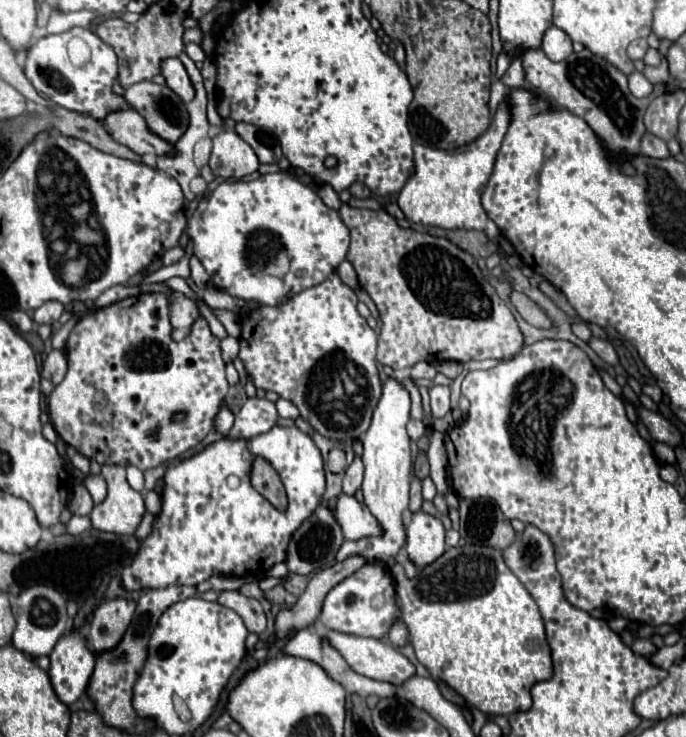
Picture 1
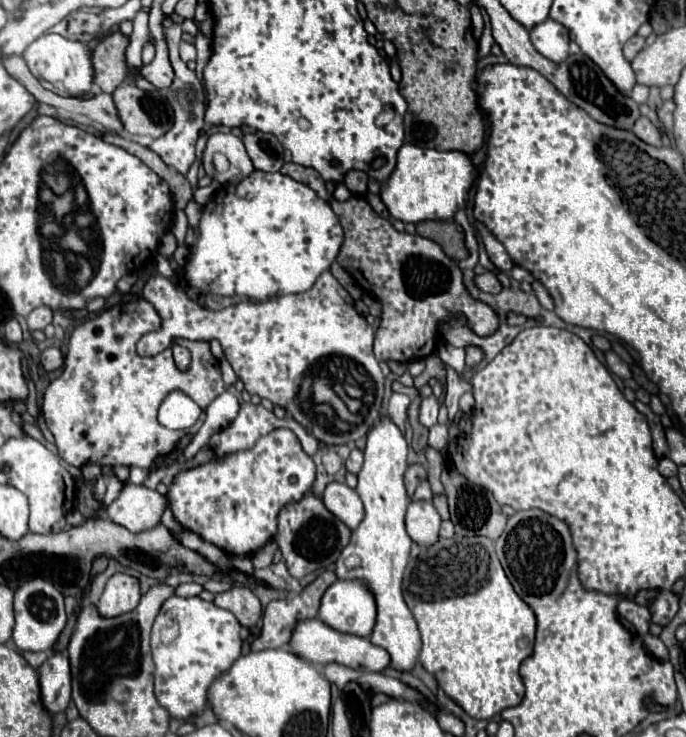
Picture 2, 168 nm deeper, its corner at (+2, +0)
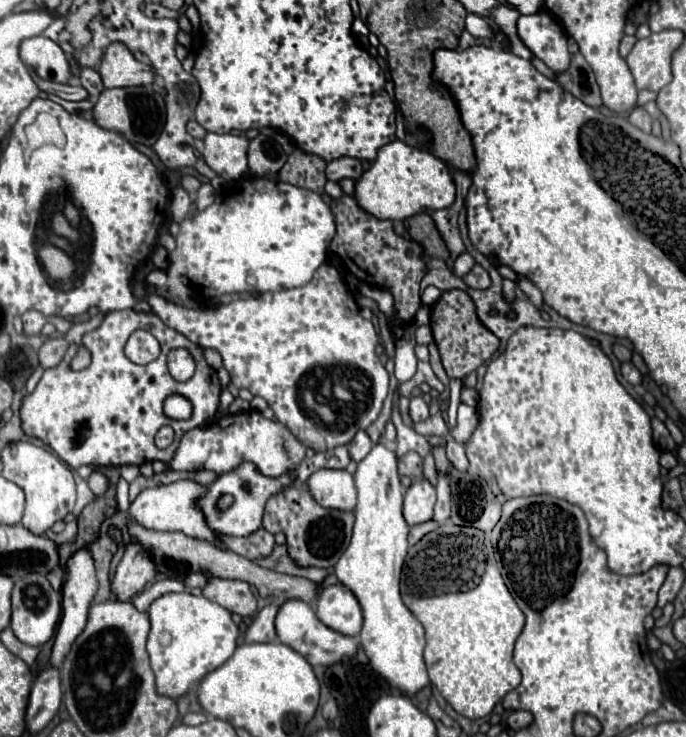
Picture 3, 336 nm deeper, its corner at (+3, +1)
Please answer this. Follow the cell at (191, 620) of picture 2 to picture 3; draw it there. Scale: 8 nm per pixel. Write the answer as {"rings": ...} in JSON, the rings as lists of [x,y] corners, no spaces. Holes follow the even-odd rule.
{"rings":[[[189,592],[163,594],[149,606],[149,622],[151,622],[151,632],[147,638],[147,652],[149,652],[151,668],[157,678],[157,692],[171,698],[179,698],[185,692],[189,692],[205,674],[227,662],[237,648],[239,628],[231,620],[231,612],[207,600],[205,596],[193,596]]]}

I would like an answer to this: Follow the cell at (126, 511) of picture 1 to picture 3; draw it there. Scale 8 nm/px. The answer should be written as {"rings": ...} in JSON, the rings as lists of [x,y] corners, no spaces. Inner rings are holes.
{"rings":[[[177,480],[177,482],[167,484],[167,486],[147,488],[135,498],[135,502],[129,508],[129,514],[145,528],[151,528],[151,530],[177,530],[177,532],[183,532],[191,538],[207,540],[207,542],[219,546],[215,534],[207,526],[207,520],[205,520],[199,504],[197,504],[199,498],[205,492],[207,492],[207,488],[199,482],[193,482],[193,480]]]}

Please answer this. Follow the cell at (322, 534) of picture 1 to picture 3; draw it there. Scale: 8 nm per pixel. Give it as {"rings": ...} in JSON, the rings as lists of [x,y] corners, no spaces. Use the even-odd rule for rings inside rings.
{"rings":[[[287,486],[283,492],[271,496],[265,504],[263,528],[281,528],[287,536],[289,556],[301,566],[317,566],[317,568],[333,568],[351,540],[355,516],[353,512],[343,510],[327,510],[319,506],[307,488]]]}

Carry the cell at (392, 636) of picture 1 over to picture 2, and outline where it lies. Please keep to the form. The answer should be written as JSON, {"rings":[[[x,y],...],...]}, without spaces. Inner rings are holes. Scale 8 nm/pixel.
{"rings":[[[384,415],[376,423],[366,439],[364,465],[358,473],[358,495],[364,503],[366,515],[356,531],[352,531],[350,543],[344,547],[336,561],[338,579],[366,579],[378,601],[378,617],[370,641],[386,649],[392,657],[390,667],[410,671],[418,661],[422,647],[416,621],[402,597],[402,573],[410,557],[410,537],[406,533],[405,515],[408,495],[404,484],[404,471],[408,467],[408,443],[394,421]]]}

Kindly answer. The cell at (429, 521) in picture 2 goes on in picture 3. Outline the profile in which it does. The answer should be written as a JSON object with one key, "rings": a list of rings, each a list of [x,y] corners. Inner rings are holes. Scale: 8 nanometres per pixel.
{"rings":[[[425,478],[413,480],[413,484],[405,492],[405,502],[403,502],[403,516],[407,524],[415,526],[431,520],[433,506],[435,506],[435,486]]]}

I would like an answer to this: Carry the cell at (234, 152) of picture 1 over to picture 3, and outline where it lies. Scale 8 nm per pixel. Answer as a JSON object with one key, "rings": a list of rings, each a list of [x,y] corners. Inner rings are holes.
{"rings":[[[207,134],[203,158],[227,182],[239,182],[249,176],[247,168],[247,146],[245,136],[235,134]]]}

